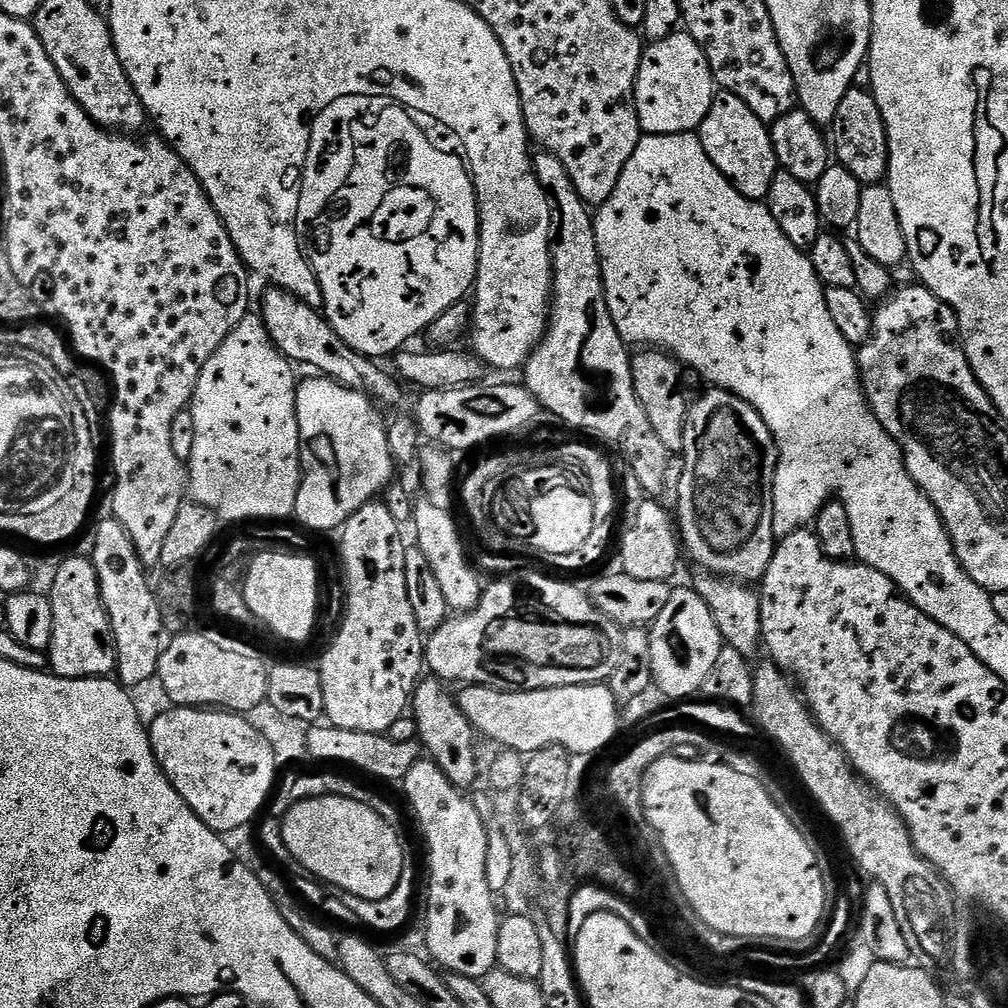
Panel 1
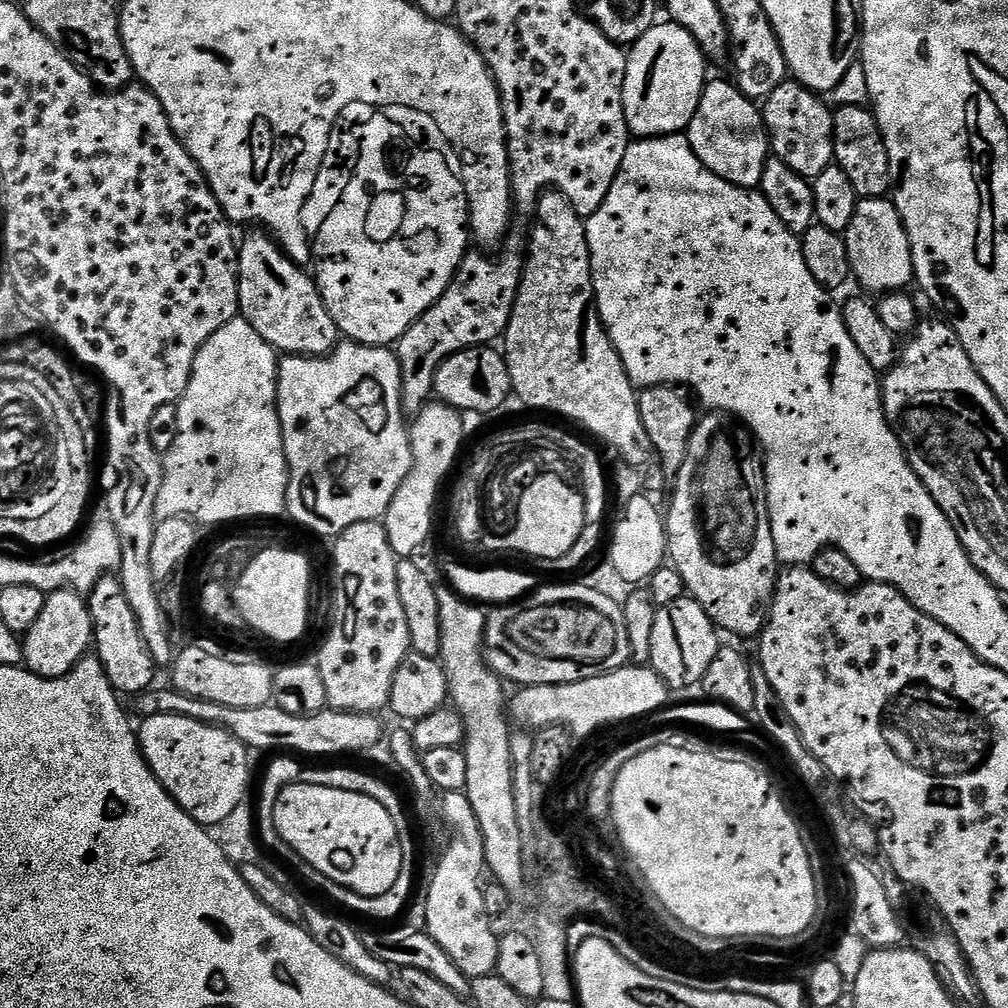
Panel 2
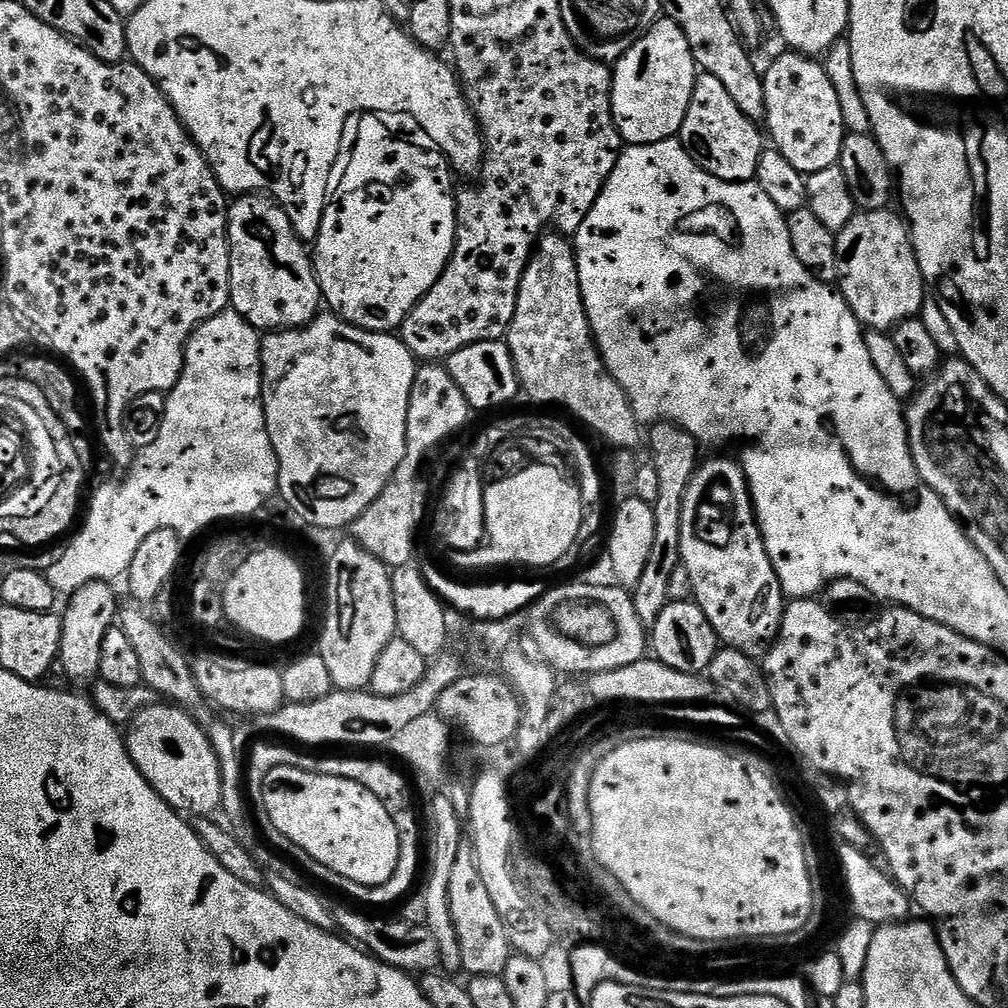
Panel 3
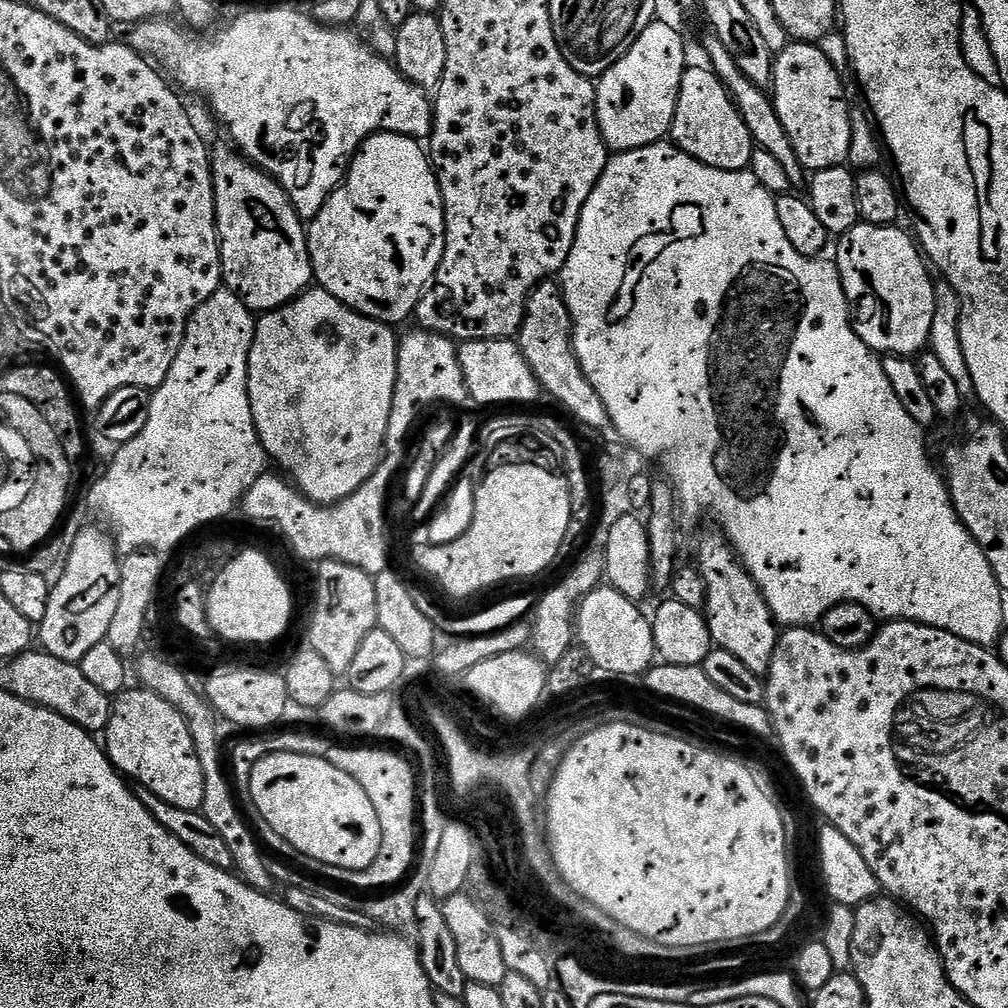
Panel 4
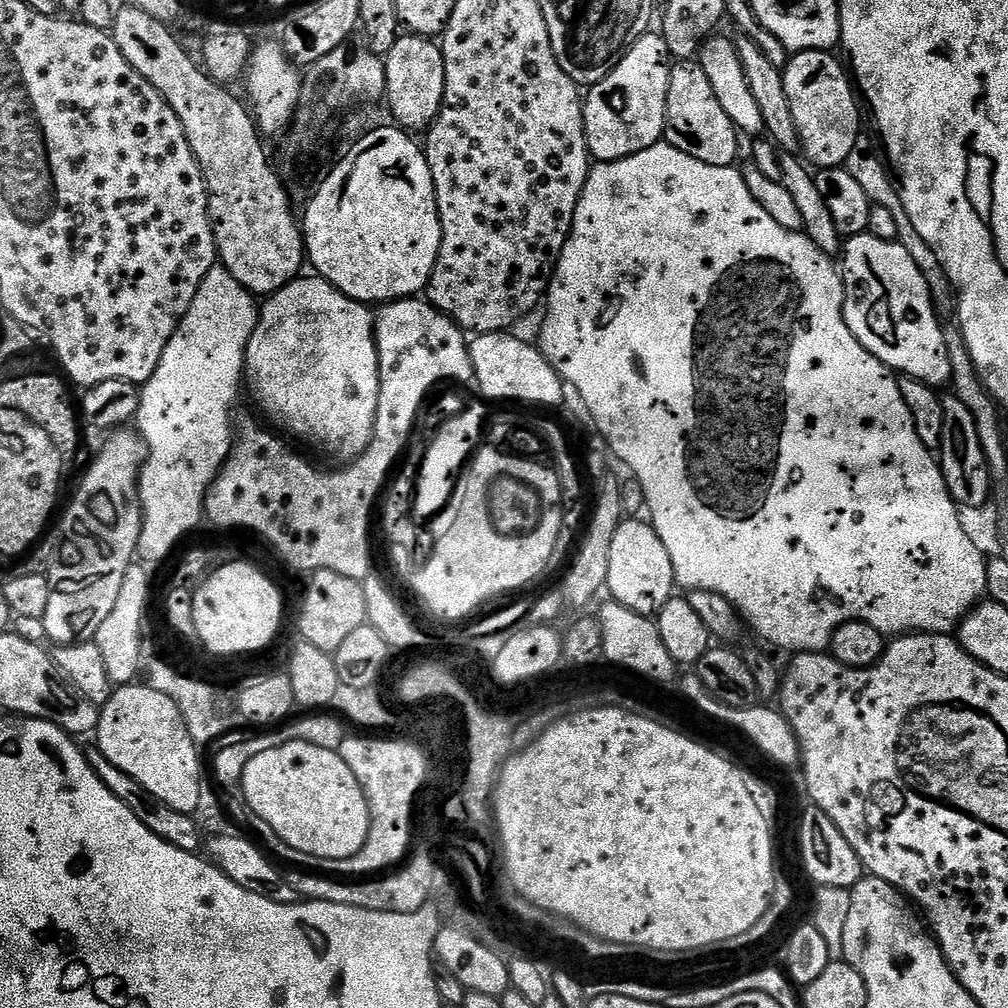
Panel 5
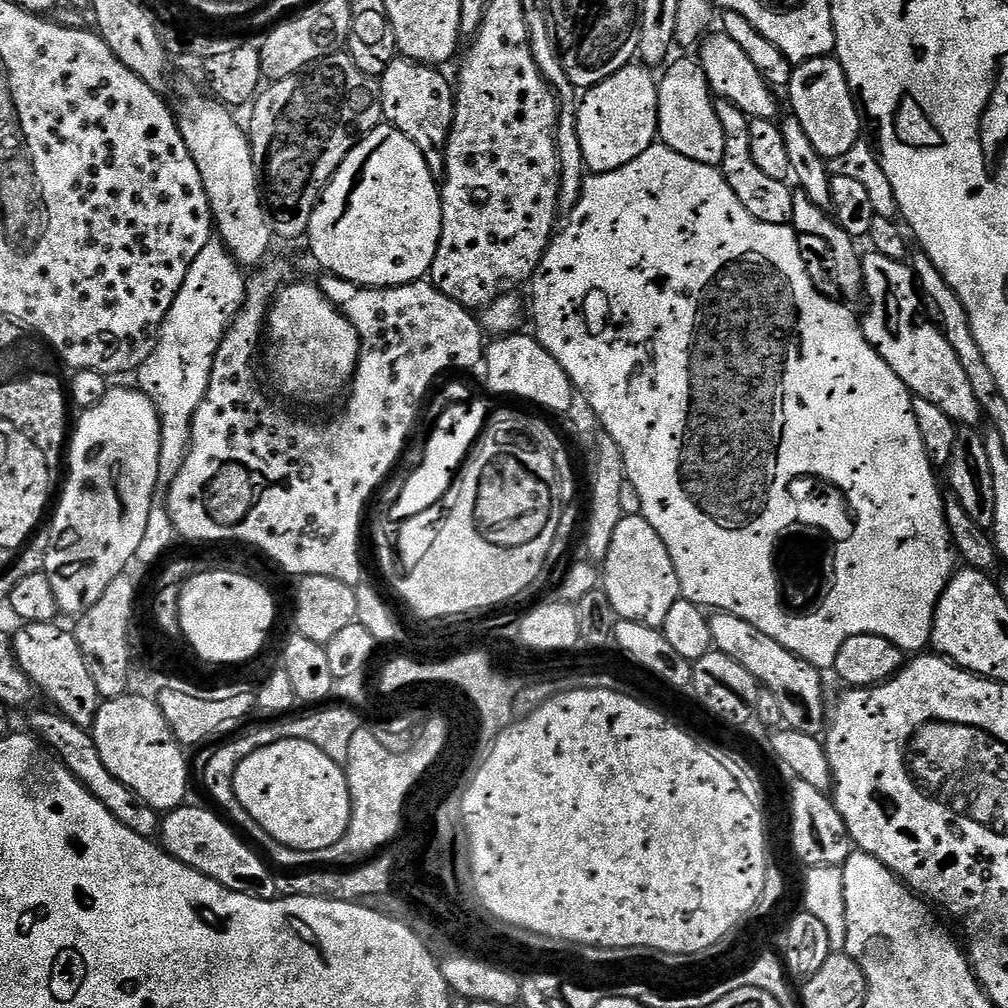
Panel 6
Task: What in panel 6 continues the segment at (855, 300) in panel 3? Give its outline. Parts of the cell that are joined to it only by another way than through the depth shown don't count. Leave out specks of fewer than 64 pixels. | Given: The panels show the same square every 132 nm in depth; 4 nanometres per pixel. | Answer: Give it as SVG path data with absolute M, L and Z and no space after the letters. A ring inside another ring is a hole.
M869 251L863 257L864 262L864 294L868 313L862 316L862 327L865 338L874 346L874 350L902 378L913 397L921 396L926 402L934 402L942 414L946 414L957 425L976 426L982 420L978 406L978 398L974 398L974 389L970 387L970 378L966 378L966 370L958 363L958 354L950 350L950 342L946 342L944 333L935 323L928 324L928 316L924 313L922 293L916 283L916 277L909 265L903 260L886 258L882 254Z

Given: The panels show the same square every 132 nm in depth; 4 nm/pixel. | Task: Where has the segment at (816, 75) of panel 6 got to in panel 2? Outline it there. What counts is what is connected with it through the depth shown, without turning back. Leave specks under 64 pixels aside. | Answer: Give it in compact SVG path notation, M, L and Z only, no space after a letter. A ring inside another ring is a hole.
M785 82L778 86L763 101L764 124L768 128L770 152L775 159L786 162L790 170L802 174L811 182L822 170L833 167L834 150L834 112L824 105L825 97L795 82Z

